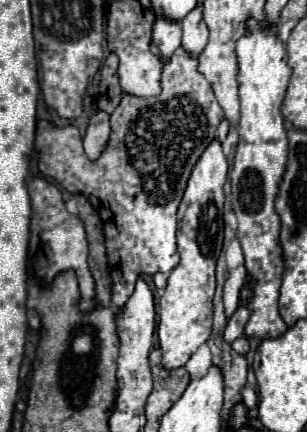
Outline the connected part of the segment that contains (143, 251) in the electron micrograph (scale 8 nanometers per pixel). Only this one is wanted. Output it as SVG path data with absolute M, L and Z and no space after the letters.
M181 47L173 53L171 61L163 65L161 77L161 95L159 97L133 97L125 95L119 107L111 115L111 137L107 149L97 161L89 161L79 129L73 125L61 129L49 129L47 123L39 123L35 139L35 155L39 159L39 171L47 179L55 179L69 193L83 193L91 205L99 211L103 227L107 229L107 253L109 267L113 277L113 299L111 305L115 311L123 311L123 305L129 301L135 291L135 281L141 275L171 273L179 263L177 255L177 207L181 203L189 173L205 147L215 139L219 121L223 119L223 109L215 101L211 85L197 71L197 59L191 59Z

